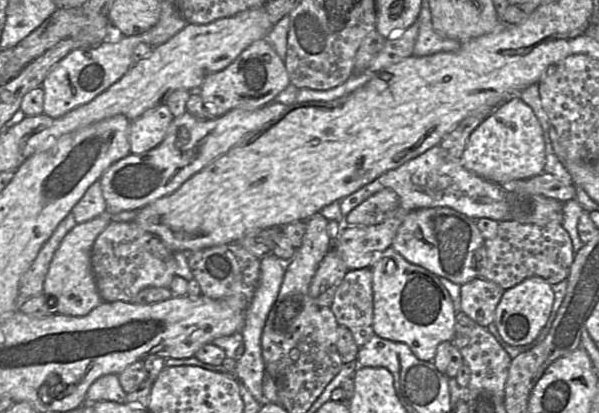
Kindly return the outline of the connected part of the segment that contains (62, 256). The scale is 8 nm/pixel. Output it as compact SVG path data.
M100 215L77 224L62 240L51 261L43 289L48 298L56 299L55 313L85 316L103 302L96 286L91 255L95 240L110 223L109 216Z

